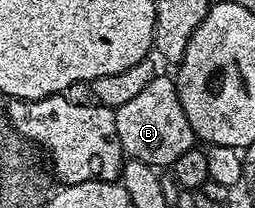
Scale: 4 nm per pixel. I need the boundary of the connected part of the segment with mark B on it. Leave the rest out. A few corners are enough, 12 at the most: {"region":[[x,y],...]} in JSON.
{"region":[[158,76],[115,112],[132,161],[172,167],[195,146],[177,83]]}

